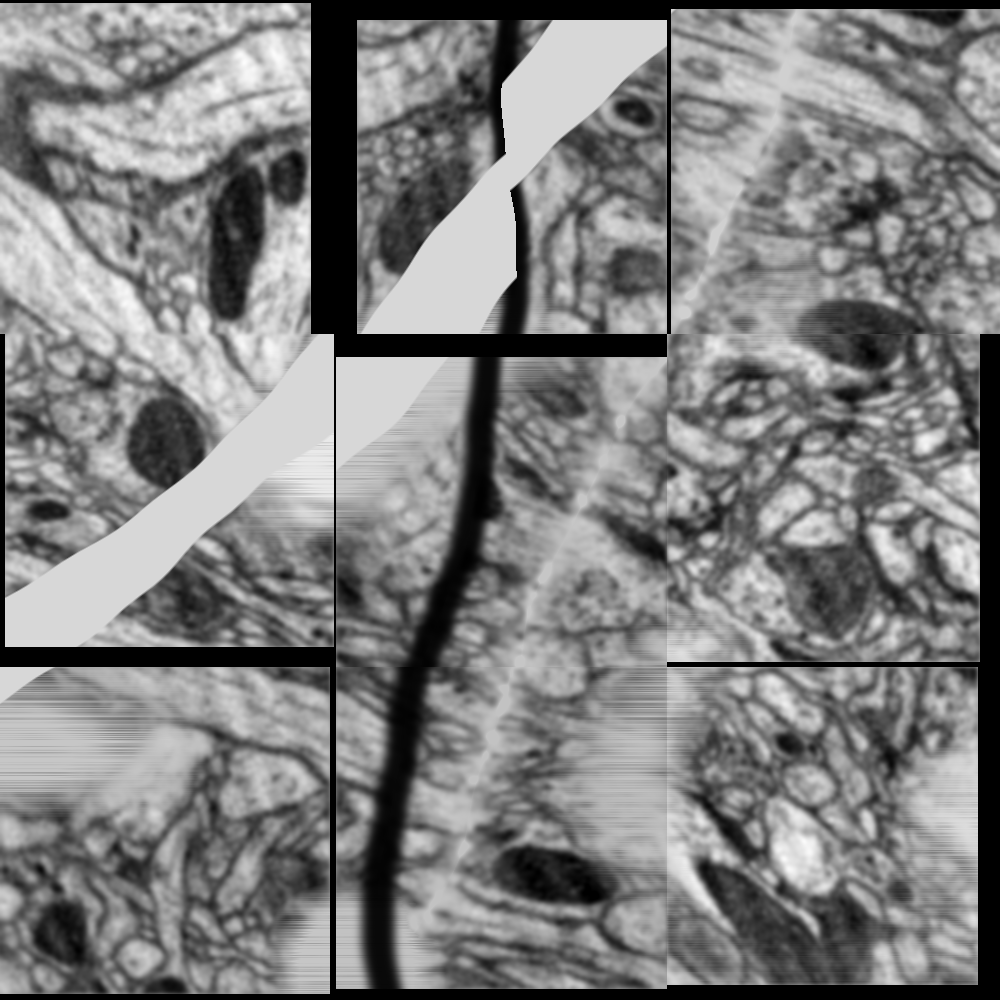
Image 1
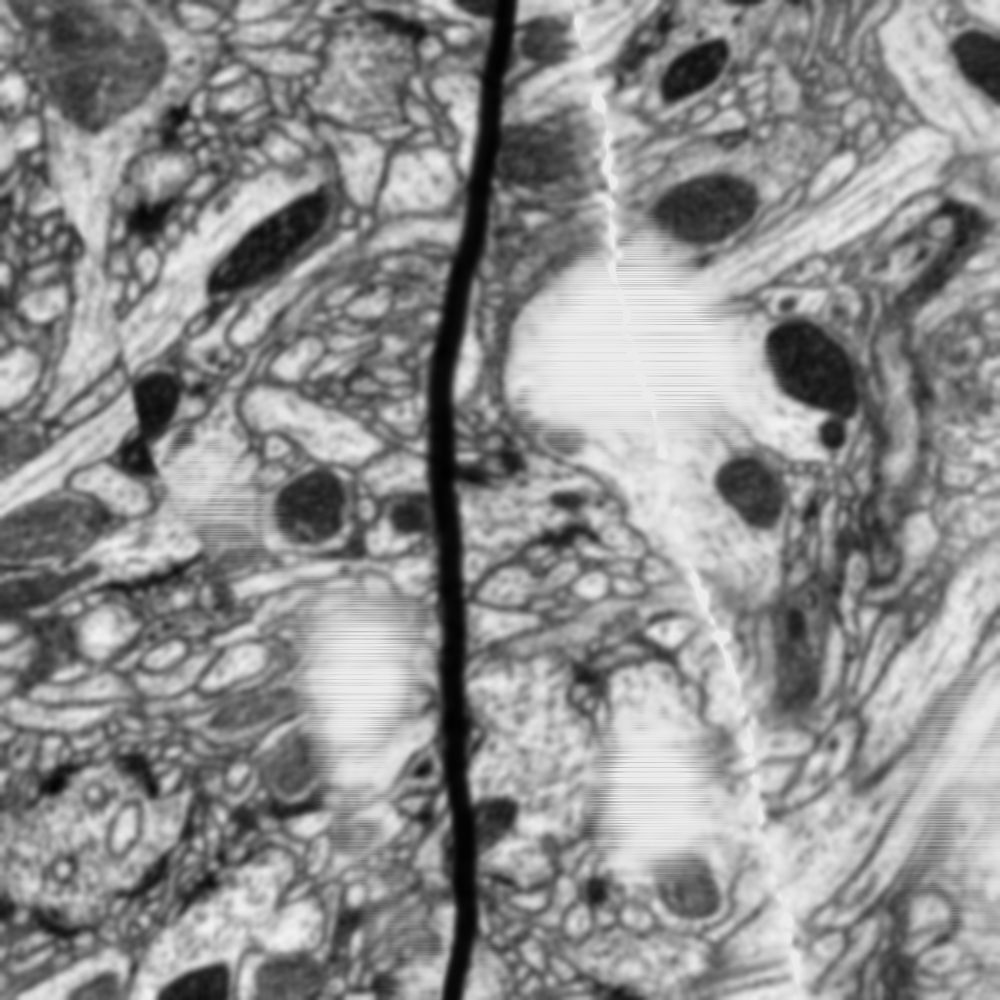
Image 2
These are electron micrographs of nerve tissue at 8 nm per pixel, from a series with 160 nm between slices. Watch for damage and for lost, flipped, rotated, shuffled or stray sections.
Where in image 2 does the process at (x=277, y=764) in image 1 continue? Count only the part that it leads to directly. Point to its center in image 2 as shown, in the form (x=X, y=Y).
(x=423, y=183)

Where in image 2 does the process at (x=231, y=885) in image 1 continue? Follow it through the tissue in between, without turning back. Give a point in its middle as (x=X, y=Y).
(x=360, y=155)

